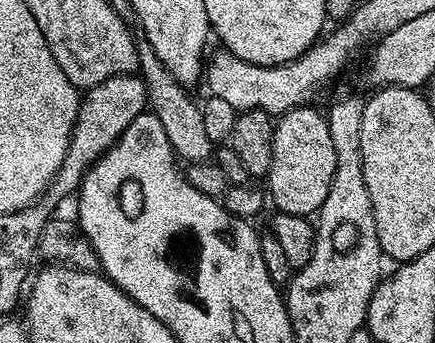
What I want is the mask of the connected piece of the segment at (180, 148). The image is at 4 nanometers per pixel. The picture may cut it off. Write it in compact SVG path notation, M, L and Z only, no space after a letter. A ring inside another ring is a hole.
M144 34L134 37L136 42L136 54L138 71L148 91L148 107L156 114L159 122L166 131L167 140L182 161L186 163L206 162L214 153L215 143L207 130L205 118L198 104L191 98L190 92L184 85L178 83L177 79L170 74L170 71L159 61L159 56L151 47L151 42Z

